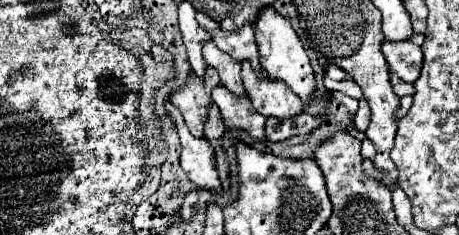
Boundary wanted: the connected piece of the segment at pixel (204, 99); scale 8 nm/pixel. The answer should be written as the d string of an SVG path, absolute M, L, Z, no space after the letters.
M208 66L206 74L200 78L194 72L188 74L186 84L170 92L170 102L182 112L186 126L190 128L192 134L204 136L204 120L208 116L208 104L210 100L210 90L218 84L218 72Z

